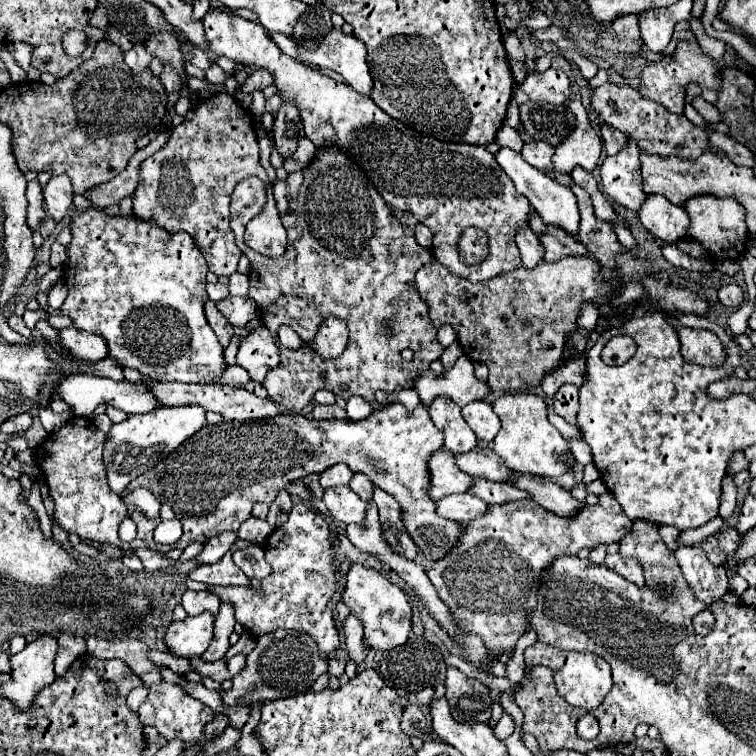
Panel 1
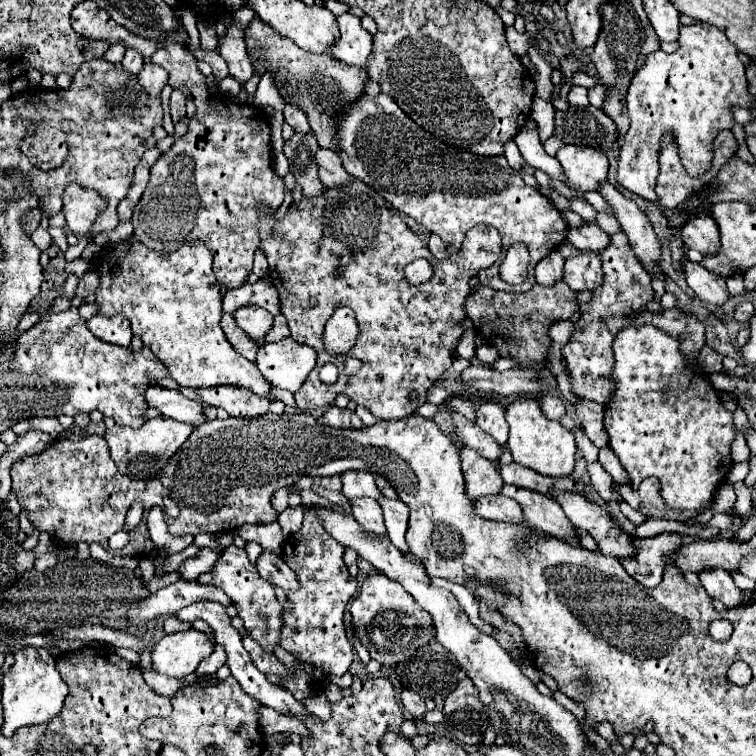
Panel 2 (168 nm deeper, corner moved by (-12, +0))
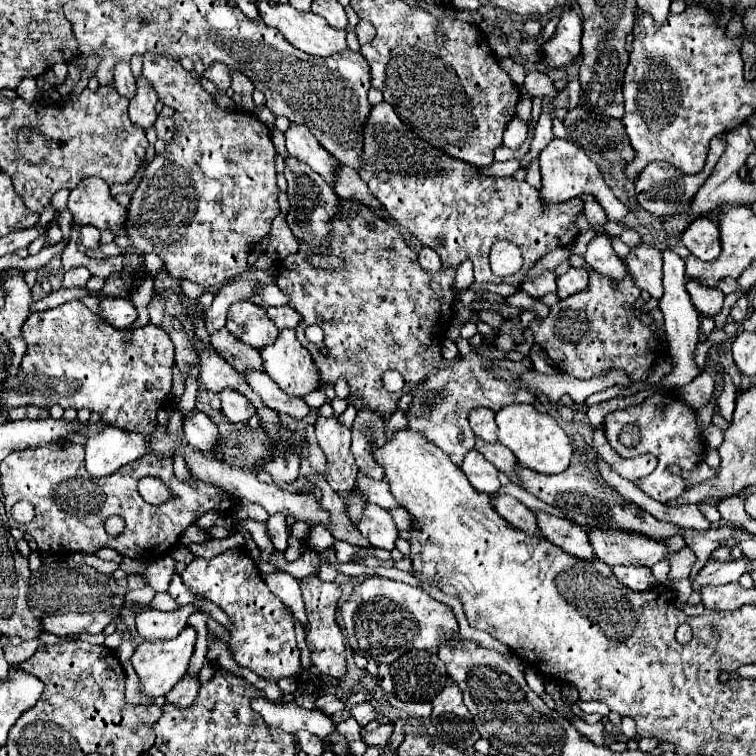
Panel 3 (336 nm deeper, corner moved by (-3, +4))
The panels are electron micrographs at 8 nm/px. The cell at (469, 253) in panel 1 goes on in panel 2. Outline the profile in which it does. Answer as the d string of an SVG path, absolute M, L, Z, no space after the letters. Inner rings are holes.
M352 180L350 184L340 188L328 188L324 196L320 196L320 200L302 198L300 204L288 208L284 220L276 220L274 212L266 212L260 220L260 240L260 248L268 256L270 264L268 276L280 294L280 308L288 320L292 338L300 344L310 344L318 352L316 370L302 384L300 392L294 394L298 410L314 410L332 404L338 394L348 392L350 400L354 400L358 406L368 408L378 420L402 420L406 416L412 416L412 412L426 402L428 388L442 376L444 370L452 366L458 338L464 332L462 320L466 318L464 302L470 292L470 272L472 276L476 276L478 270L492 266L502 252L500 234L496 232L496 228L480 224L472 228L464 238L460 252L452 254L444 262L434 260L426 242L418 238L400 220L400 216L394 214L392 208L386 206L384 198L378 192L364 186L360 180ZM296 238L298 242L294 242ZM416 258L426 258L434 268L434 276L420 286L412 286L404 276L404 266ZM336 272L342 272L342 276L338 278ZM340 306L348 306L354 310L360 334L346 354L328 356L328 350L322 344L322 332L332 312ZM348 356L362 360L362 370L352 378L342 372L344 360ZM326 362L338 366L338 380L334 384L324 384L318 378L318 370Z

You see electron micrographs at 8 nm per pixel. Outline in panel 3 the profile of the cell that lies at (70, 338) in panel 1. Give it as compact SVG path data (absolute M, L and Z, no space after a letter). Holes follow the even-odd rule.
M101 300L99 310L99 318L113 328L129 328L137 318L131 300Z

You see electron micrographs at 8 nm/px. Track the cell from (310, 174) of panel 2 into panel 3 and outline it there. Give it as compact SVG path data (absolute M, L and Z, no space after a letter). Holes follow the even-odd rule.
M285 156L285 178L289 184L287 194L289 194L291 208L287 212L287 224L289 224L291 232L295 234L295 238L299 238L307 244L313 244L313 246L323 244L325 236L329 234L327 222L337 212L339 196L333 192L333 188L329 188L329 184L317 172L311 172L311 168L307 168L307 164L303 164L301 160L295 160L291 156Z

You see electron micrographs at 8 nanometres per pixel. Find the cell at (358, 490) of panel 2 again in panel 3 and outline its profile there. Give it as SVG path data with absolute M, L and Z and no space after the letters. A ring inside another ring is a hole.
M357 476L355 490L359 490L371 504L379 504L385 510L399 506L399 502L389 492L387 480L373 480L373 478L367 478L367 476Z

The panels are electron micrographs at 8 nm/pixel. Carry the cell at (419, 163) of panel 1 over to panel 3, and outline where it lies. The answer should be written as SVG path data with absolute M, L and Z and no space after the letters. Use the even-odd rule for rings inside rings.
M385 100L375 104L365 120L363 126L363 152L361 152L361 166L359 166L361 180L369 186L371 194L383 204L383 208L395 218L401 226L405 226L415 238L421 240L423 246L433 248L439 256L443 266L459 266L463 258L471 258L475 268L475 282L509 282L513 286L519 286L525 278L525 274L533 268L533 264L543 258L547 252L559 246L567 246L577 234L575 216L583 210L581 198L571 198L563 204L551 204L543 208L539 199L539 191L525 181L518 181L513 177L483 176L479 174L479 168L473 164L467 164L465 160L455 160L447 152L431 146L429 142L421 140L407 128L407 124L401 122L401 118L395 114L391 104ZM495 240L511 240L523 250L523 268L513 278L497 278L493 276L489 263L489 254Z

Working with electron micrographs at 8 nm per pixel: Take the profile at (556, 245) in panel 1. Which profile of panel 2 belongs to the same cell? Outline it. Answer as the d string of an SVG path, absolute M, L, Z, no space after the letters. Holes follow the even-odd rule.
M584 252L580 256L572 256L566 260L564 278L562 278L572 292L580 290L594 290L602 284L602 262L598 254Z

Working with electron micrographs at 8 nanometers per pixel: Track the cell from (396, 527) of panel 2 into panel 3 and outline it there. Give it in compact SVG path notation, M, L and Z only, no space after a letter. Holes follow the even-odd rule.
M391 508L389 514L393 516L393 522L399 528L399 532L407 532L411 528L411 514L405 512L405 508Z

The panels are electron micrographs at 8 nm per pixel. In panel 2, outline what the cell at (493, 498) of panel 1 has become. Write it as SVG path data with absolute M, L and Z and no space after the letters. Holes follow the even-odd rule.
M504 486L502 494L508 498L514 498L524 508L524 516L530 522L530 526L550 536L556 536L572 546L580 546L576 528L570 524L570 520L566 518L564 510L556 500L548 500L548 496L544 498L538 492L528 492L516 486Z

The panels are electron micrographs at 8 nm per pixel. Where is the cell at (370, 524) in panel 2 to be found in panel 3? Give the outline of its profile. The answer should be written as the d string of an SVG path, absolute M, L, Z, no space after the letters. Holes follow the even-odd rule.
M365 504L363 516L359 518L359 524L355 524L355 528L371 542L373 548L385 548L385 550L395 548L397 528L387 510L375 504Z

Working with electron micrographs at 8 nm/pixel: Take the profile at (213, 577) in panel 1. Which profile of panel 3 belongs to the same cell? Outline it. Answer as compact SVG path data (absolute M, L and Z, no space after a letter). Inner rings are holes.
M225 550L211 560L193 558L193 562L183 568L181 578L183 584L187 584L193 592L201 594L209 602L217 604L233 620L229 648L233 652L233 658L241 666L271 682L277 682L283 676L299 674L301 662L299 648L295 644L291 614L285 610L283 602L267 588L247 552Z

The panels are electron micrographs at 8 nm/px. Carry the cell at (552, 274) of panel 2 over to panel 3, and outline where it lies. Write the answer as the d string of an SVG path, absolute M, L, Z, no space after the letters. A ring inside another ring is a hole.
M543 270L541 276L537 276L533 280L525 280L521 284L521 290L527 292L529 296L533 296L533 298L541 298L549 292L555 292L555 278L557 276L555 276L553 270Z

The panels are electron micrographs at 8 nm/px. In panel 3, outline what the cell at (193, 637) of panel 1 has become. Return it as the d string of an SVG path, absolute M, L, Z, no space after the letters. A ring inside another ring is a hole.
M187 626L187 628L183 628L183 632L177 638L155 640L155 642L141 642L135 648L133 656L131 656L131 664L133 664L135 672L141 678L141 690L147 692L149 696L155 696L155 698L167 694L185 676L185 672L189 668L191 654L193 654L195 640L197 640L197 632L191 626Z

